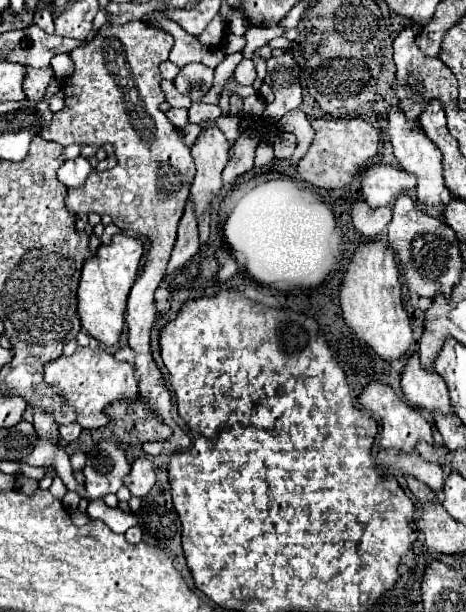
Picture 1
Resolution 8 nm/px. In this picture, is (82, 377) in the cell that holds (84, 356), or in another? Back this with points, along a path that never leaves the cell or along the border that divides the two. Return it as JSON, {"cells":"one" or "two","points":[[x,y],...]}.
{"cells":"one","points":[[85,367]]}

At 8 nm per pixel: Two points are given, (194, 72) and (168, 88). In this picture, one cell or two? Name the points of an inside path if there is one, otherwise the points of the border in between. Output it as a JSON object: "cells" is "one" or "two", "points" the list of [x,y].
{"cells":"two","points":[[173,82],[175,84],[175,87],[183,95],[186,95],[187,97],[191,98],[192,102]]}

